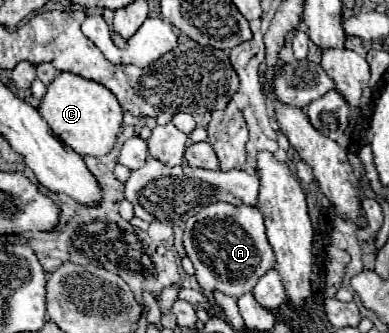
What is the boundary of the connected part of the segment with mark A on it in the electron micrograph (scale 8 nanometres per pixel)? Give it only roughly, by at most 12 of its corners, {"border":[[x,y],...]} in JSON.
{"border":[[217,201],[187,219],[205,293],[237,299],[275,265],[257,207]]}

